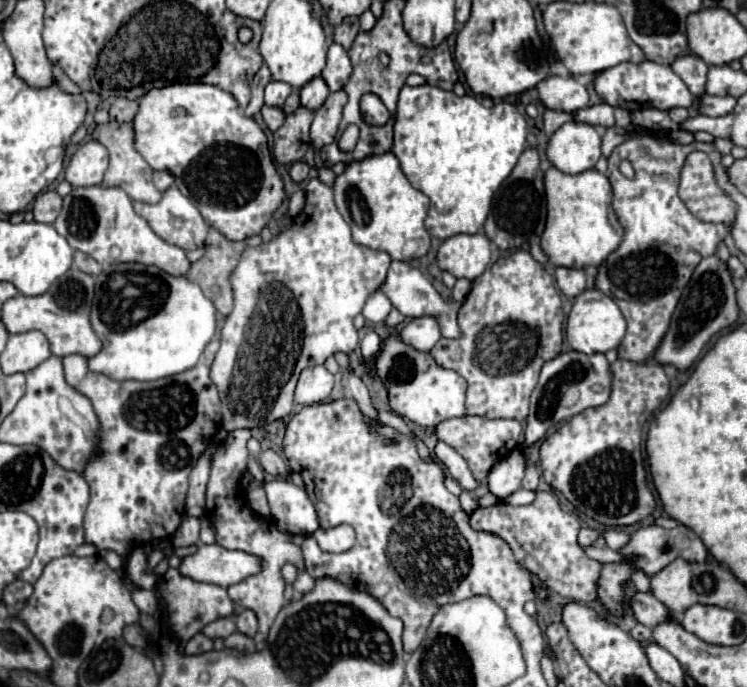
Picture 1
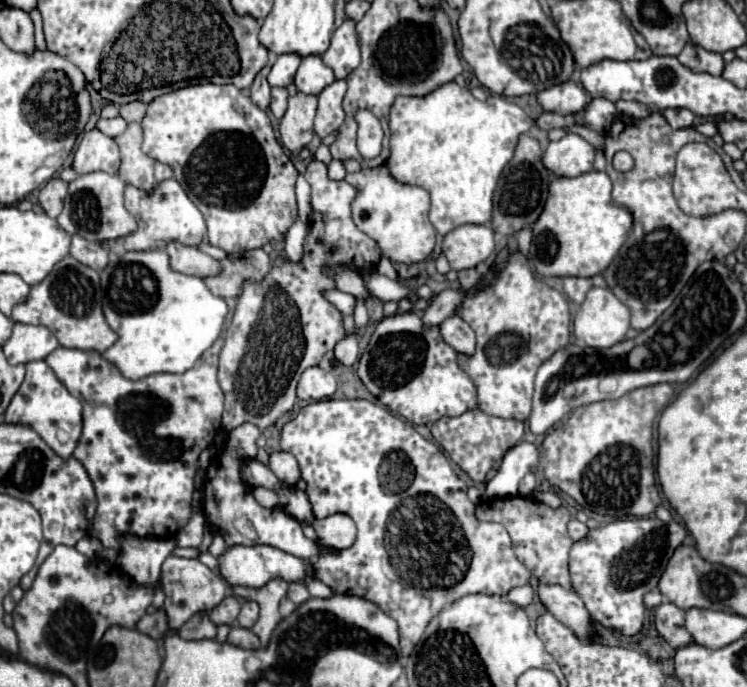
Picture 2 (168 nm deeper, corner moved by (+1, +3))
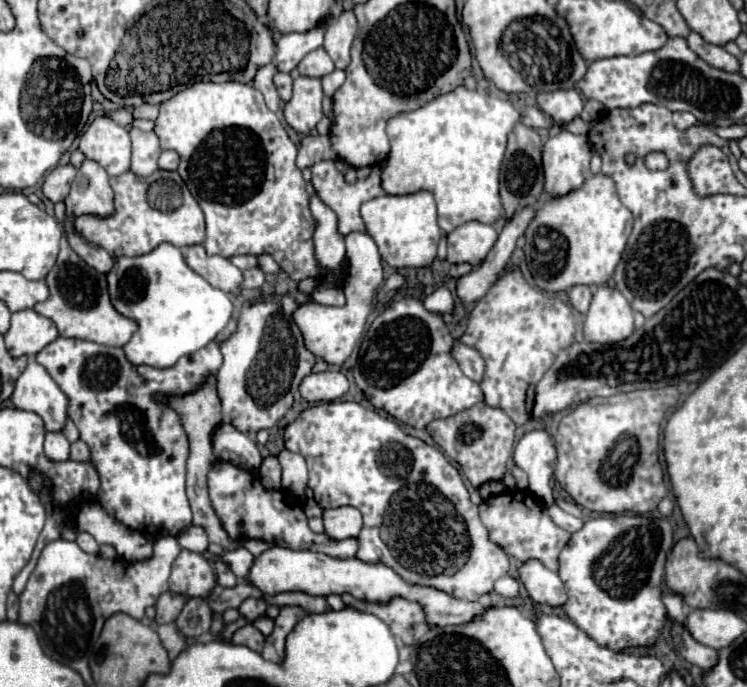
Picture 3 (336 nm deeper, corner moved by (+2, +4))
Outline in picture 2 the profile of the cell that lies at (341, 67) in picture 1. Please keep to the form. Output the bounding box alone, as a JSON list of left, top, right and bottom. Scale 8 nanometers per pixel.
[322,19,360,79]

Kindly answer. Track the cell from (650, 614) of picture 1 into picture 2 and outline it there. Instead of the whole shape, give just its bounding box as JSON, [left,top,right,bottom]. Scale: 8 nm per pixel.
[656,603,694,649]

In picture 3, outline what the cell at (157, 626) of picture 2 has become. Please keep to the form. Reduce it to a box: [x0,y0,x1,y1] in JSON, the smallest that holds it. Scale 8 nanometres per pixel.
[155,592,187,624]

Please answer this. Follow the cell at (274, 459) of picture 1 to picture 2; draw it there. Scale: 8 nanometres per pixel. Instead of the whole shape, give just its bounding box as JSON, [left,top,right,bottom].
[268,451,300,487]

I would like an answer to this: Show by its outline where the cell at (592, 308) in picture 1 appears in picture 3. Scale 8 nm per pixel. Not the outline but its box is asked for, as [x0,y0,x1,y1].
[583,286,633,344]

